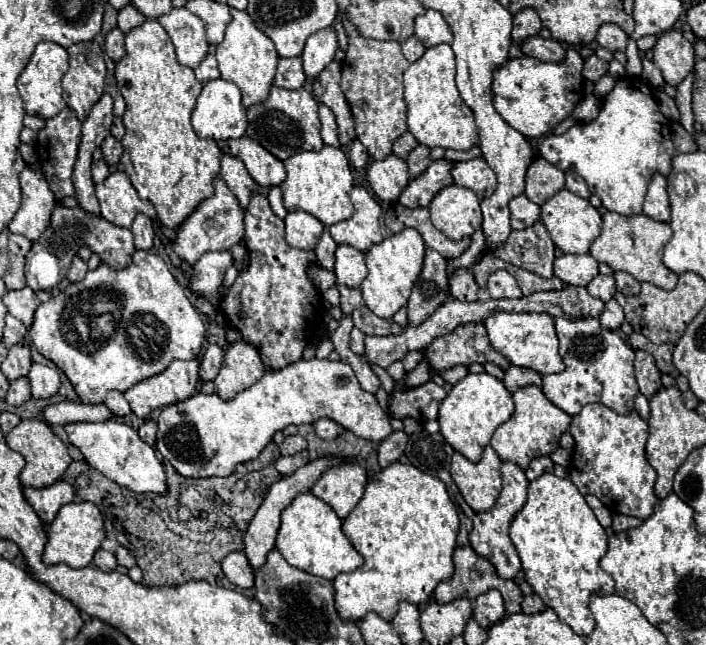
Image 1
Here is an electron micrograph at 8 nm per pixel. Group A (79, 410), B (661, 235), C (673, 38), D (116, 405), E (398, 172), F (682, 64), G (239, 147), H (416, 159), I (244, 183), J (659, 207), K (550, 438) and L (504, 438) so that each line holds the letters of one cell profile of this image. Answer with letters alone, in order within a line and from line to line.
A
B
C F
D
E
G
H
I
J
K L

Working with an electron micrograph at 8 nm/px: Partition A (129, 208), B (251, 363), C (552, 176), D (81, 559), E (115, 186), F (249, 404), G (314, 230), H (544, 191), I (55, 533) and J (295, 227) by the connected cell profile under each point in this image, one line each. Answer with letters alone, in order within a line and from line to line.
A E
B
C H
D I
F
G J

